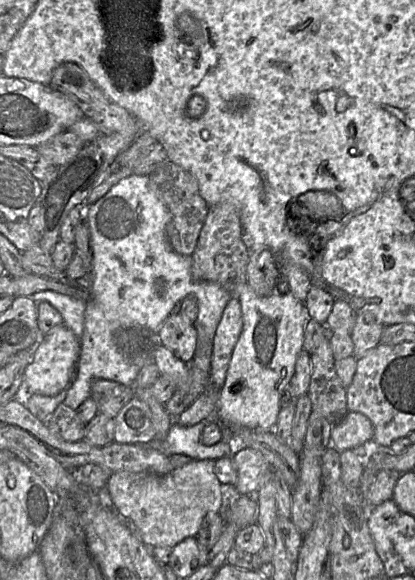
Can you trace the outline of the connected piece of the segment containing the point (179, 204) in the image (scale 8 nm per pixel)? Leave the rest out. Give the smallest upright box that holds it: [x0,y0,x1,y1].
[149,159,208,256]

